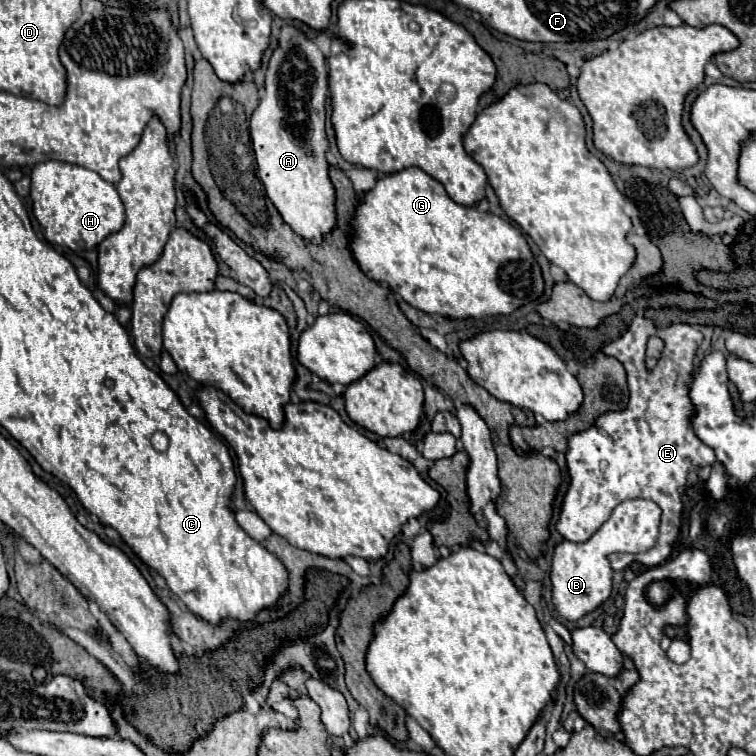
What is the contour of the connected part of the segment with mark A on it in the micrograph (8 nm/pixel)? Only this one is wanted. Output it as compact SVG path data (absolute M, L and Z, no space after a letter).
M283 26L279 48L265 74L265 98L253 112L249 130L257 172L269 200L293 232L313 244L321 244L325 234L337 226L337 196L325 158L329 150L325 134L327 90L327 62L319 48L295 26Z

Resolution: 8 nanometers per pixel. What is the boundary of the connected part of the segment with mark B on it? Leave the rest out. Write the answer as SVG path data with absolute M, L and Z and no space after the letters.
M635 498L621 502L611 518L583 544L575 544L565 540L555 548L553 566L551 566L551 584L553 584L553 604L563 620L579 620L585 614L593 612L601 606L611 594L611 576L613 570L609 566L607 556L611 552L631 552L633 538L629 530L639 530L639 536L645 536L645 550L651 550L659 538L659 522L661 508L647 498Z

